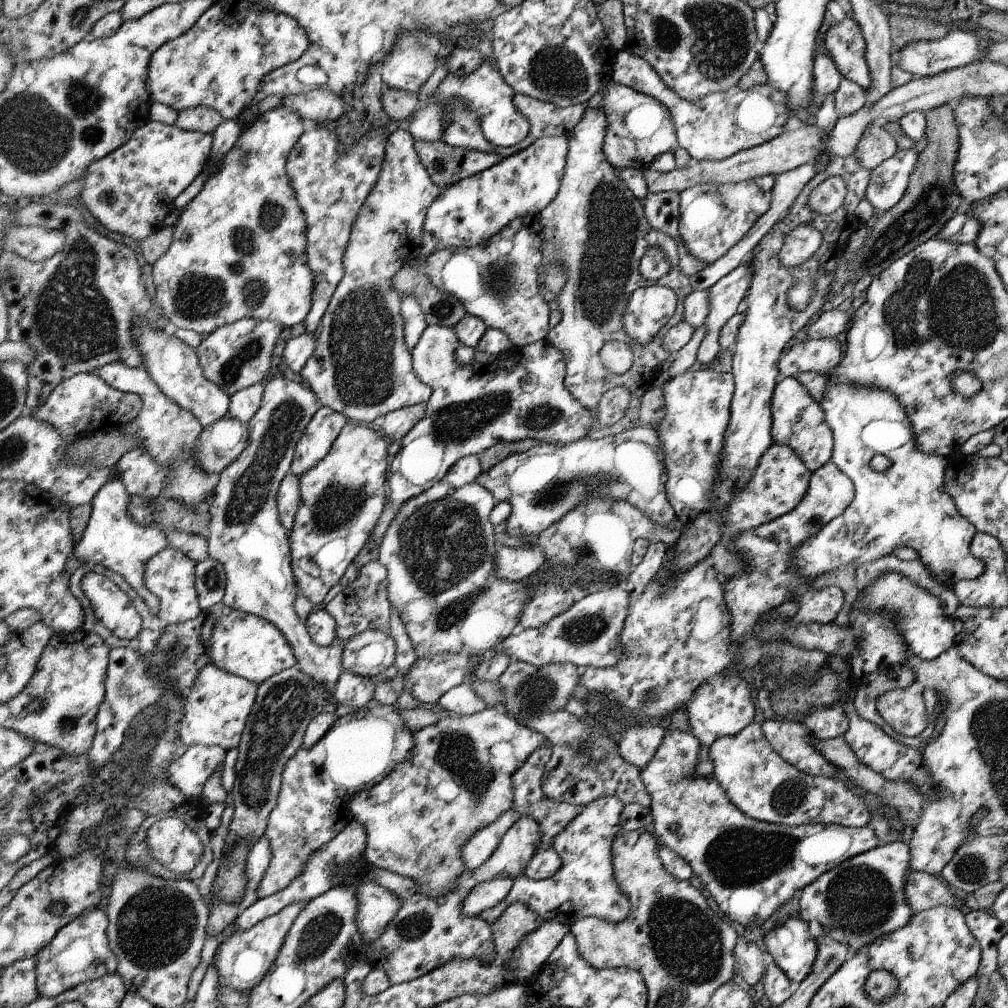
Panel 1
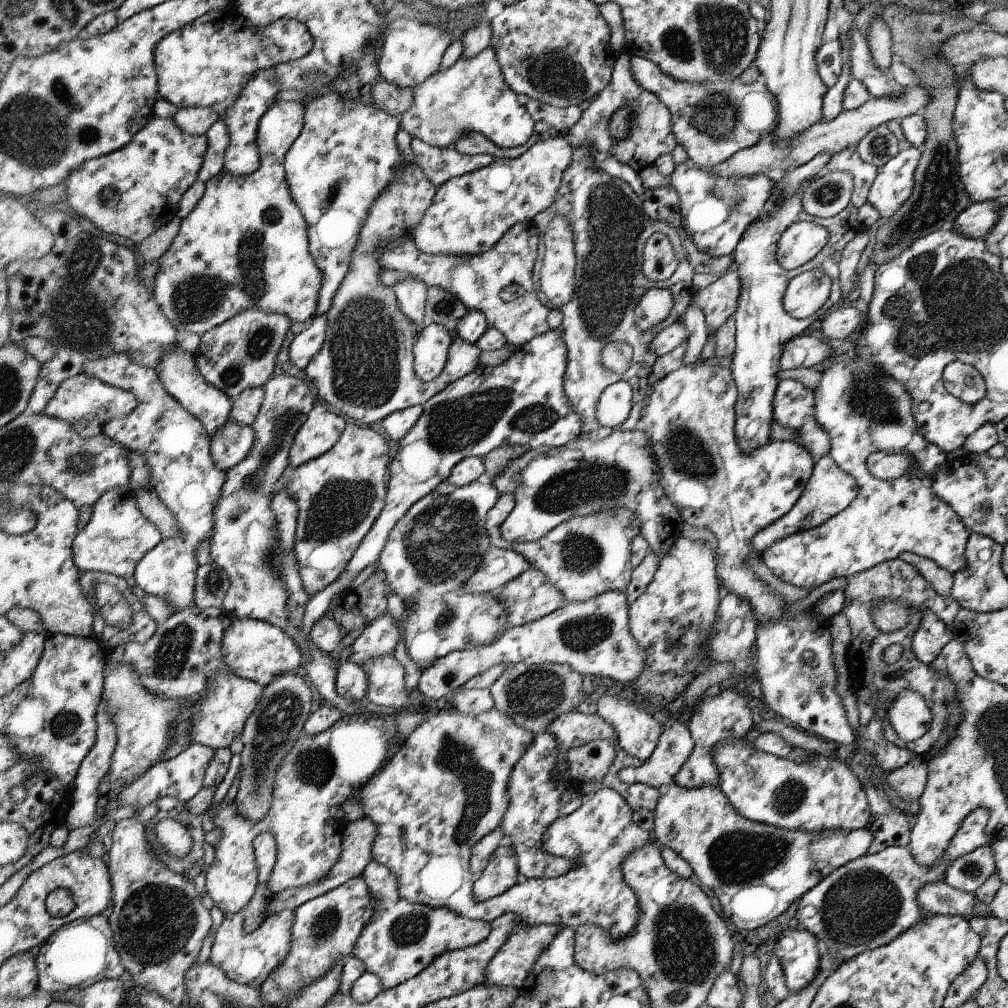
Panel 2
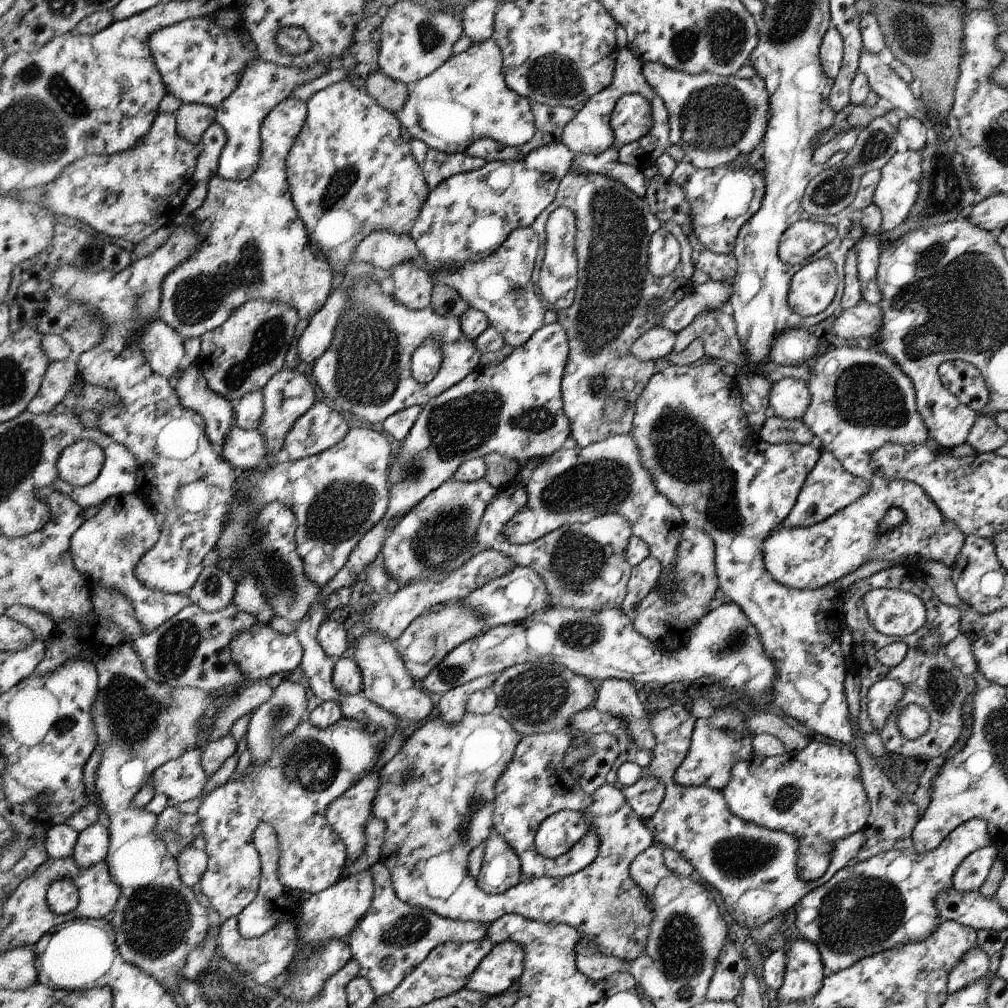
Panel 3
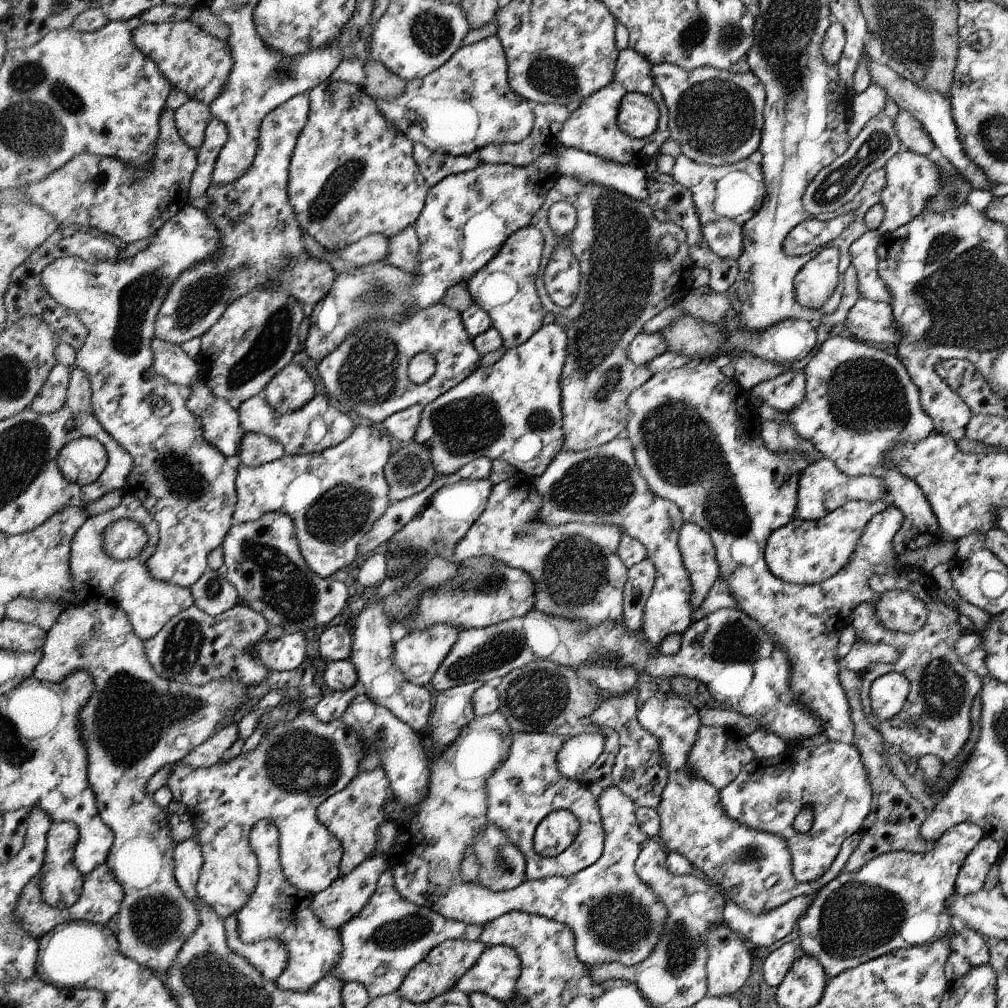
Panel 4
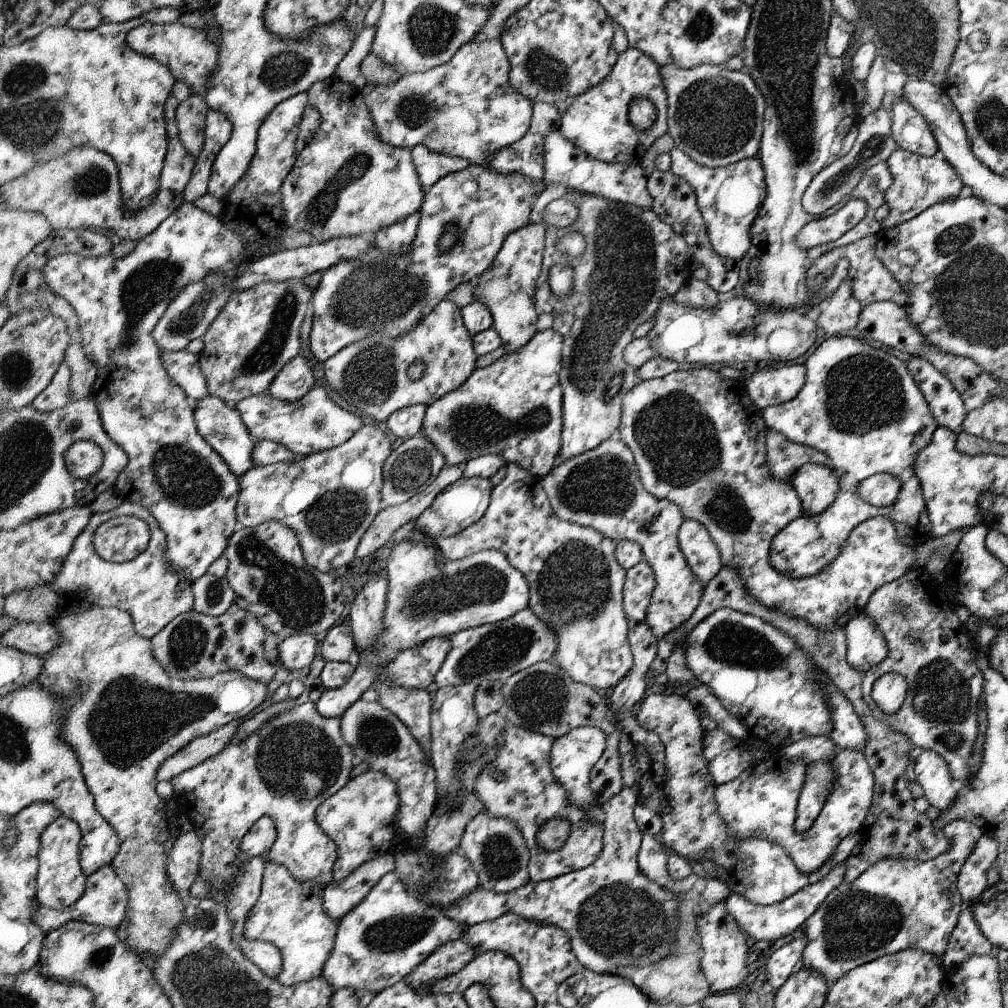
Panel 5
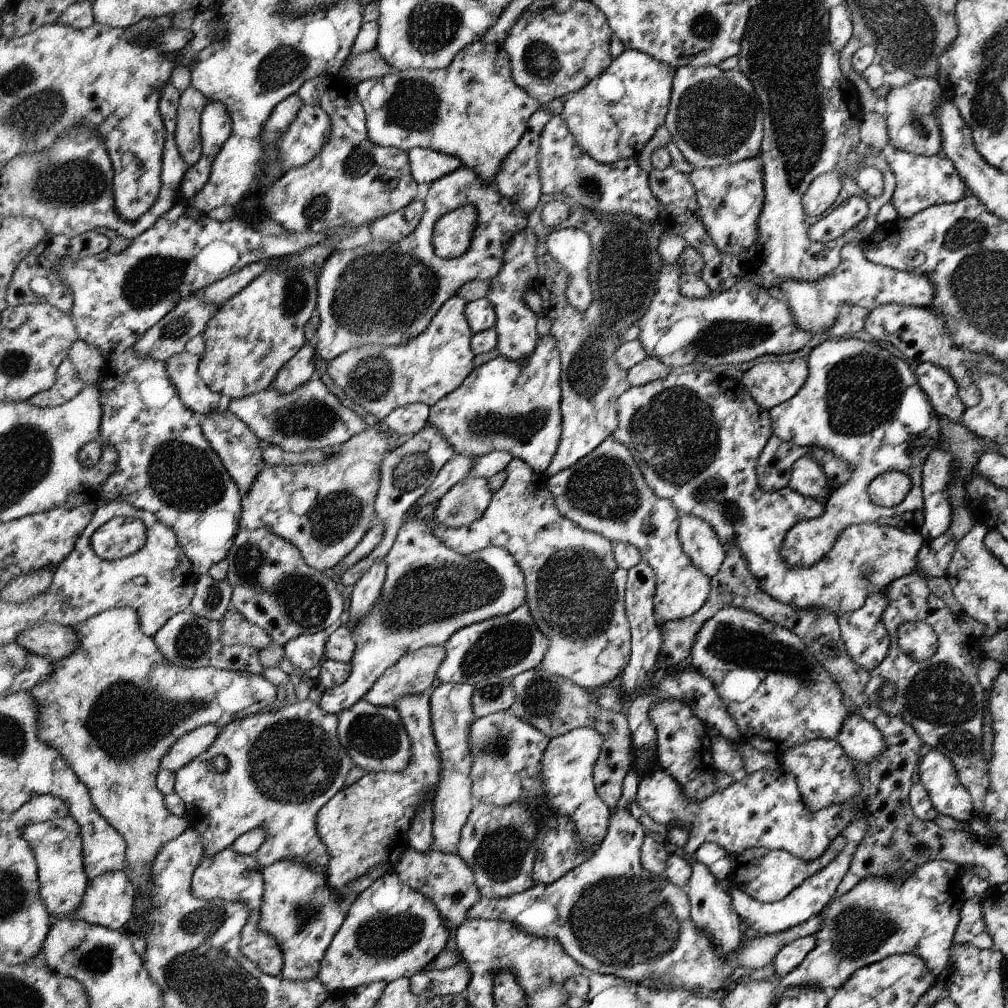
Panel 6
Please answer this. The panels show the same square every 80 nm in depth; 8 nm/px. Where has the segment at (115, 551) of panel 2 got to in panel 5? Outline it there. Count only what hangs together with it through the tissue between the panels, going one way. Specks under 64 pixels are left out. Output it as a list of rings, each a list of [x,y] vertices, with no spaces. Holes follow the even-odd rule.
[[[125,501],[120,508],[107,513],[96,513],[90,526],[76,539],[71,556],[54,586],[61,603],[61,615],[85,611],[92,607],[118,607],[130,611],[136,618],[137,629],[143,637],[153,639],[181,614],[195,610],[195,583],[187,574],[178,573],[167,560],[169,536],[151,509],[142,503]],[[137,516],[150,523],[153,537],[148,550],[136,560],[115,563],[102,558],[97,551],[94,537],[98,529],[116,517]]]

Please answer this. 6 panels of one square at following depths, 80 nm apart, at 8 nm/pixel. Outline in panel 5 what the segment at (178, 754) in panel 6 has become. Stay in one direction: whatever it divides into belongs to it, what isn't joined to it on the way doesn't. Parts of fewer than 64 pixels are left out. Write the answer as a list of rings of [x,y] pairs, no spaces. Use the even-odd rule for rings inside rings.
[[[229,722],[222,728],[213,730],[210,734],[198,737],[176,756],[168,758],[158,772],[158,782],[173,781],[183,772],[204,764],[210,757],[216,756],[236,736],[239,724]]]

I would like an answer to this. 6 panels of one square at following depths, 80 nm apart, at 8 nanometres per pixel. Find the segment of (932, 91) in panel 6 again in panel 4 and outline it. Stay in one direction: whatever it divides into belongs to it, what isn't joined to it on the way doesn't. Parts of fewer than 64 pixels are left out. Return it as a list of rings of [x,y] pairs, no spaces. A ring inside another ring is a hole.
[[[900,109],[894,126],[900,142],[903,142],[910,151],[927,155],[935,147],[930,133],[911,113]]]

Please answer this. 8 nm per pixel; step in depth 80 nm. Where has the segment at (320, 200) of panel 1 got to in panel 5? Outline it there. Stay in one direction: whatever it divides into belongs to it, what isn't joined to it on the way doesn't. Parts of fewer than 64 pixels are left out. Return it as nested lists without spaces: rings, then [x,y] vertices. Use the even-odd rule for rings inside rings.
[[[335,76],[314,83],[308,90],[311,105],[320,113],[321,123],[309,146],[298,150],[297,162],[286,176],[282,202],[286,226],[296,231],[310,232],[315,242],[323,243],[340,237],[366,236],[381,228],[407,219],[422,208],[426,195],[422,191],[411,148],[397,147],[379,136],[362,90],[341,82]]]

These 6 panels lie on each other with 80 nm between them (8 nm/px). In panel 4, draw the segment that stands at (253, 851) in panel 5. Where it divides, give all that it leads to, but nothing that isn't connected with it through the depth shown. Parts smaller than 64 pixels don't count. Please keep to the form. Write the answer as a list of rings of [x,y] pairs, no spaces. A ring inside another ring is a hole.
[[[269,820],[258,822],[250,834],[250,844],[258,856],[259,880],[250,902],[237,912],[239,935],[244,942],[248,943],[255,943],[272,937],[282,939],[289,948],[289,966],[274,982],[285,991],[308,992],[339,964],[343,952],[341,936],[337,930],[326,928],[319,917],[309,909],[313,894],[301,892],[292,886],[287,881],[287,877],[283,875],[282,865],[279,863],[279,828]]]

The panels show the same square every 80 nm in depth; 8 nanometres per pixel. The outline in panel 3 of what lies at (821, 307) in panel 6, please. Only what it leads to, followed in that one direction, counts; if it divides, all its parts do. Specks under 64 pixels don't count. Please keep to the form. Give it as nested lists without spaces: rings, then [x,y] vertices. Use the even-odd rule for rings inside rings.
[[[865,234],[856,247],[862,298],[867,303],[878,305],[883,298],[878,281],[879,259],[882,256],[879,234]]]

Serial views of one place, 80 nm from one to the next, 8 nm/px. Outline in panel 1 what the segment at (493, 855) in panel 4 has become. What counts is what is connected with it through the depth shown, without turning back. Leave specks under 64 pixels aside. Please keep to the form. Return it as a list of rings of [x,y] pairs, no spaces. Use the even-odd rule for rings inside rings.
[[[510,877],[496,878],[487,883],[480,883],[463,900],[462,914],[467,917],[482,916],[483,912],[502,903],[511,892],[514,880]]]

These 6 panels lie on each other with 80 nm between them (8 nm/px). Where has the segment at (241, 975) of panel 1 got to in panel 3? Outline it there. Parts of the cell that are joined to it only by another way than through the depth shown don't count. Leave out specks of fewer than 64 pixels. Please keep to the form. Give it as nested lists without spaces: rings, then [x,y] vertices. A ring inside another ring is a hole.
[[[236,917],[225,920],[219,926],[219,952],[233,965],[238,966],[248,977],[254,978],[261,985],[270,985],[278,975],[287,970],[297,954],[298,938],[296,924],[290,919],[267,930],[266,934],[254,939],[245,938],[239,931]]]

